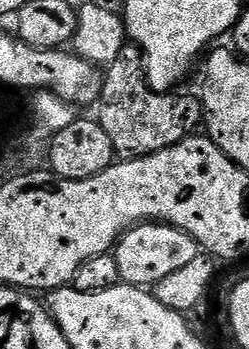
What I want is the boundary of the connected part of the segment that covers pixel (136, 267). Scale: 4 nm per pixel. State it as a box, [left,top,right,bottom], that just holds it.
[112,223,200,289]

